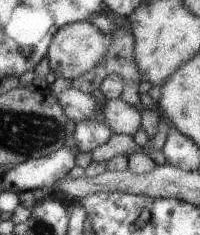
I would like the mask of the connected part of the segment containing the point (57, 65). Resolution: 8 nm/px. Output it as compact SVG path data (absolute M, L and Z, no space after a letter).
M90 20L66 24L52 38L47 53L49 66L57 78L73 80L95 67L108 51L108 37Z

